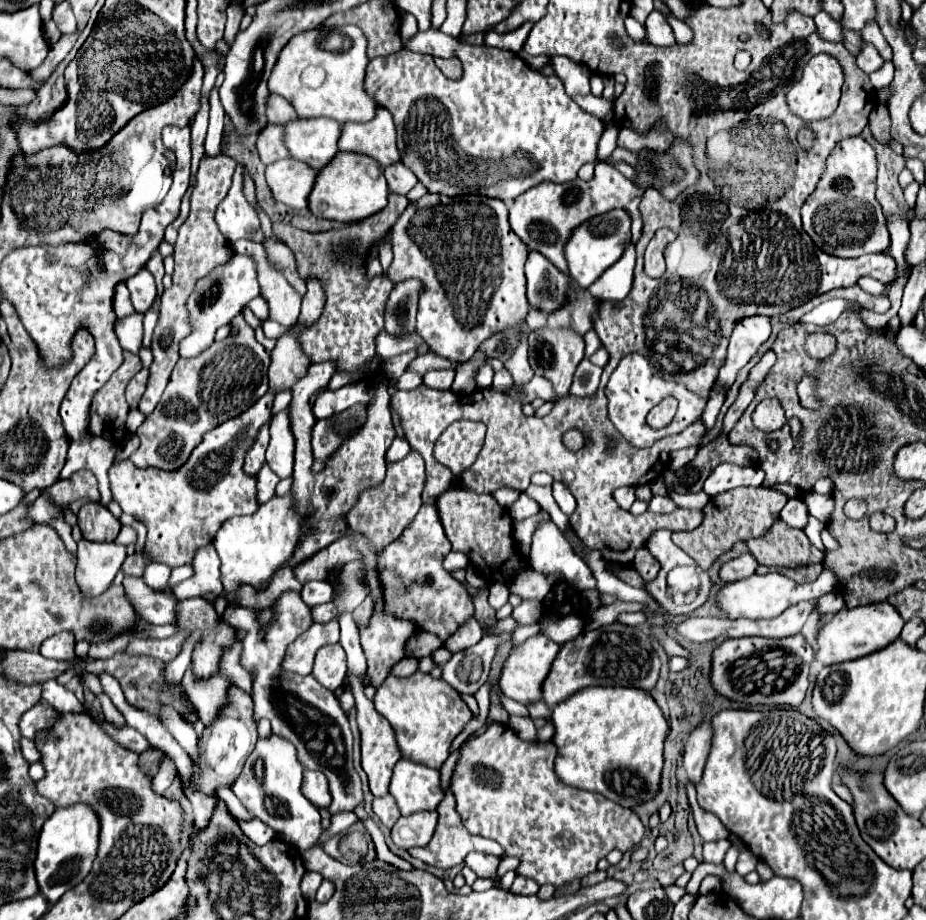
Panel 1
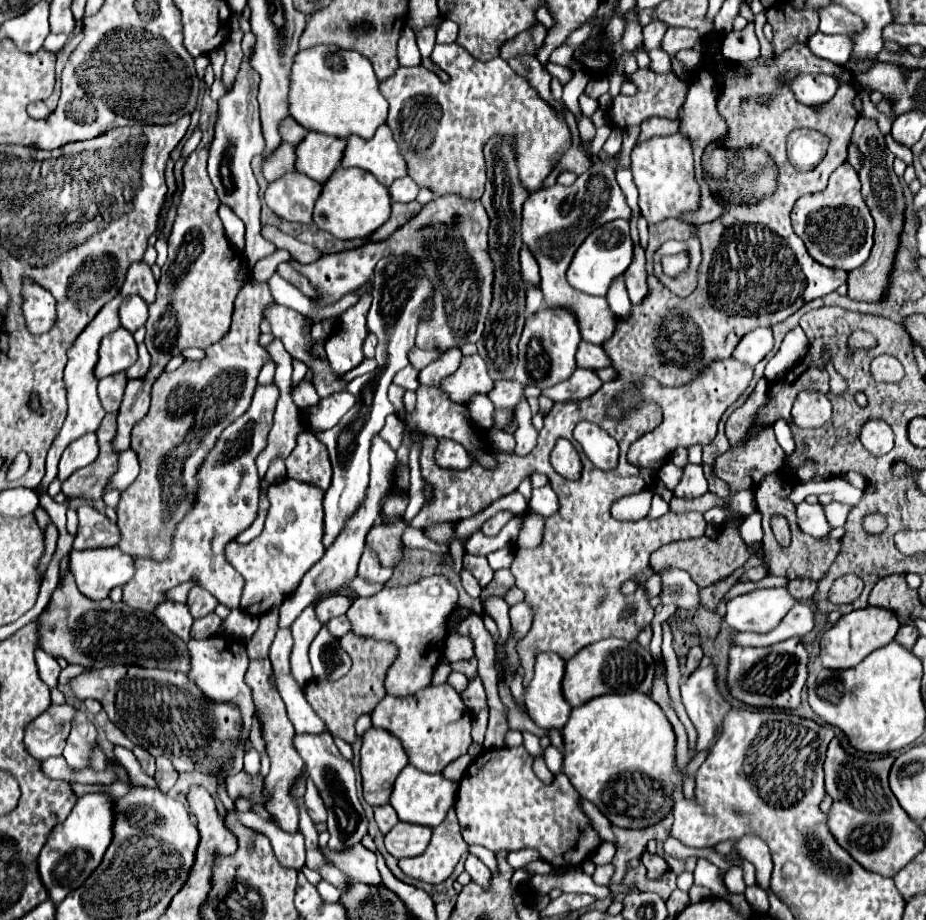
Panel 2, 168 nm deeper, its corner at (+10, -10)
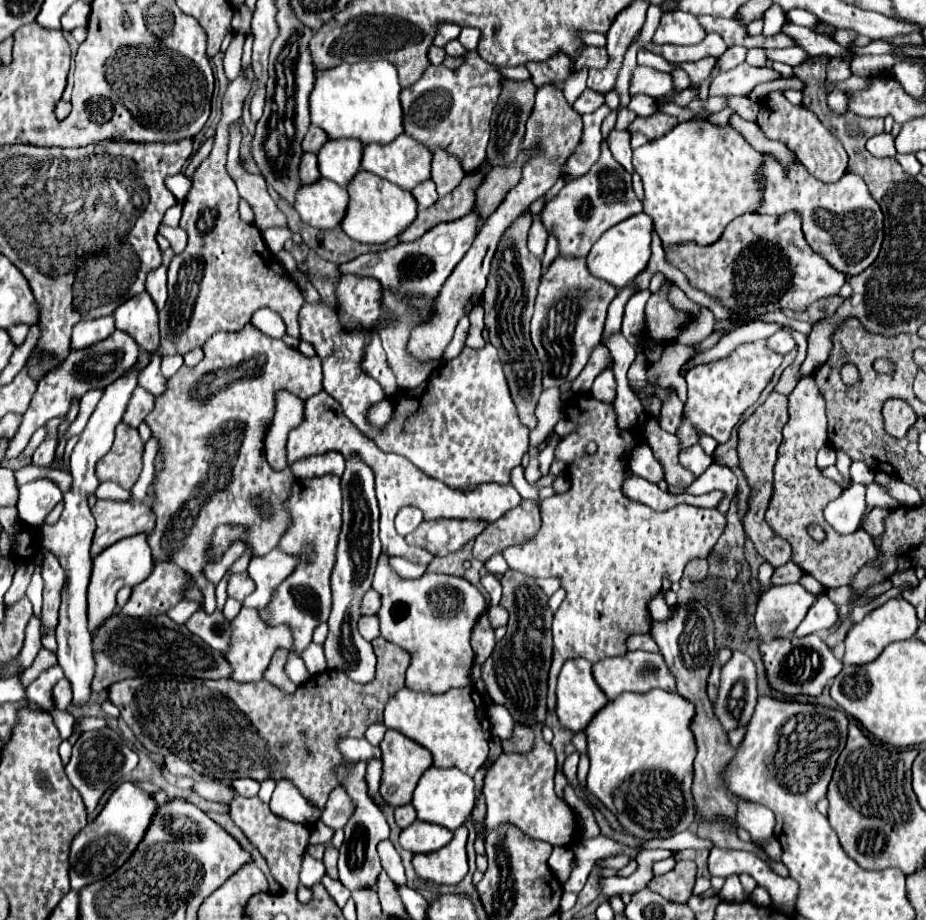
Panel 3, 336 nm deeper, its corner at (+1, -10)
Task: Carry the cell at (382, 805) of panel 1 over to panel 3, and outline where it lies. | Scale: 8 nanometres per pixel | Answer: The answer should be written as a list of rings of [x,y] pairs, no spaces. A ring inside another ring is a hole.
[[[401,805],[395,809],[395,823],[399,827],[409,827],[415,821],[415,811],[411,805]]]

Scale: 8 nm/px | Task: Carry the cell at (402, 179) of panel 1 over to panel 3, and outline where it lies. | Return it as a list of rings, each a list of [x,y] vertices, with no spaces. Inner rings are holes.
[[[431,179],[423,181],[421,185],[417,185],[411,193],[413,193],[415,201],[419,203],[419,207],[431,207],[439,199],[439,195],[435,191],[435,183]]]

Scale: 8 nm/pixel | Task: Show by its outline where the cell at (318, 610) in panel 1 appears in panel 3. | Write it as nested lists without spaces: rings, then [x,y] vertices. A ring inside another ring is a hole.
[[[375,615],[361,617],[359,623],[357,623],[357,629],[359,629],[361,637],[367,639],[367,641],[373,641],[375,637],[379,637],[379,623],[377,623],[377,617]]]

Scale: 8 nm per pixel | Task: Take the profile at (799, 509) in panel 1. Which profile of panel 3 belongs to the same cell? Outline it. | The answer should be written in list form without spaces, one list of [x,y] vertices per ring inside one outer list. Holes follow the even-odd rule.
[[[851,485],[843,495],[833,499],[825,507],[825,519],[827,523],[841,535],[853,533],[859,525],[861,515],[865,513],[865,487],[863,485]]]

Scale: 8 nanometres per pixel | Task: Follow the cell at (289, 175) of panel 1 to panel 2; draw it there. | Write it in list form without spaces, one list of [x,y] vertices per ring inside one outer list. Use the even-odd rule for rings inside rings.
[[[294,171],[270,183],[264,201],[282,219],[310,225],[316,197],[320,197],[320,193],[322,193],[322,183],[316,183],[306,175]]]

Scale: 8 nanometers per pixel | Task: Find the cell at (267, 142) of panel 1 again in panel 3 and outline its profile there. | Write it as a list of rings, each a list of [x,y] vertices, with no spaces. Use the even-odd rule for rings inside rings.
[[[303,153],[301,163],[299,163],[299,181],[305,183],[315,183],[321,175],[317,175],[317,155],[315,153]]]

